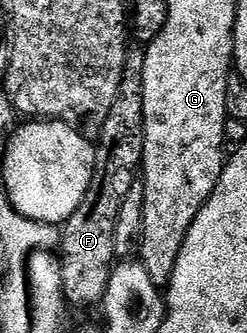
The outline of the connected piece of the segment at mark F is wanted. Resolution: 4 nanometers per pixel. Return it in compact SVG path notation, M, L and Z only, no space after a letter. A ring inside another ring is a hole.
M129 49L124 65L122 84L106 124L102 124L95 139L96 167L90 188L78 204L78 212L63 223L58 254L64 284L64 297L73 307L96 306L104 301L110 276L118 262L116 229L118 212L126 196L138 185L138 171L144 160L144 50Z

